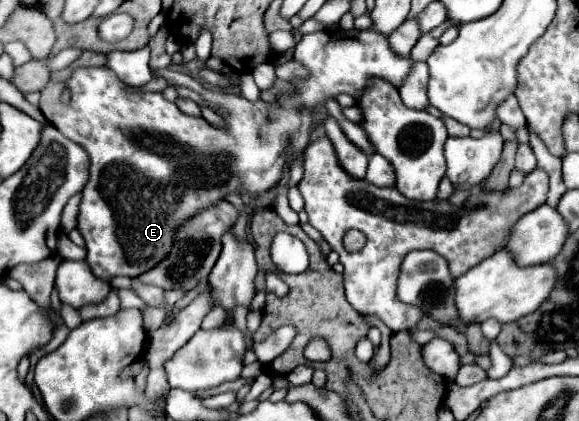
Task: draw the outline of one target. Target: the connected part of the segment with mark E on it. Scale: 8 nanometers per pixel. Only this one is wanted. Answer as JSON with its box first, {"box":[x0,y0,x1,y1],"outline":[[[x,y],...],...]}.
{"box":[39,30,411,284],"outline":[[[333,30],[333,32],[315,32],[315,34],[305,34],[299,44],[295,46],[295,52],[293,52],[293,60],[299,62],[301,66],[305,66],[309,70],[309,76],[305,78],[295,78],[291,80],[293,84],[293,90],[291,94],[289,92],[283,92],[277,96],[277,102],[263,102],[263,100],[257,100],[257,102],[249,102],[245,100],[243,96],[235,94],[235,92],[225,92],[225,90],[207,90],[203,88],[199,82],[195,82],[195,78],[191,78],[189,74],[175,74],[173,80],[179,80],[183,82],[183,86],[195,90],[197,94],[201,94],[209,104],[213,106],[219,106],[219,108],[225,108],[227,112],[221,114],[221,118],[225,120],[225,128],[217,128],[213,124],[209,124],[205,118],[201,116],[187,116],[183,114],[173,102],[165,100],[161,96],[161,92],[141,92],[141,94],[135,94],[135,92],[127,92],[123,90],[121,86],[121,80],[115,76],[115,72],[109,72],[109,68],[77,68],[73,70],[71,78],[65,83],[53,83],[49,82],[47,86],[41,91],[39,110],[41,114],[45,116],[47,122],[51,122],[63,136],[67,136],[69,140],[77,142],[77,144],[83,144],[83,148],[89,152],[89,158],[91,158],[91,170],[89,170],[89,182],[87,186],[83,188],[83,198],[81,198],[81,206],[79,206],[79,224],[77,224],[77,230],[83,234],[85,242],[87,242],[87,258],[85,262],[89,264],[91,272],[105,280],[107,284],[115,278],[115,276],[129,276],[129,278],[137,278],[141,276],[143,272],[149,272],[151,268],[155,268],[159,262],[165,260],[165,256],[169,256],[169,252],[173,250],[173,244],[175,244],[175,234],[179,230],[179,226],[187,220],[191,220],[193,216],[201,214],[205,208],[221,202],[227,198],[227,194],[231,192],[237,192],[237,194],[261,194],[261,192],[267,192],[271,190],[273,186],[277,186],[281,180],[283,180],[283,174],[285,174],[285,164],[287,164],[287,156],[291,158],[291,162],[295,160],[301,160],[303,158],[303,152],[309,144],[309,136],[311,132],[317,128],[317,122],[315,122],[315,112],[317,108],[325,102],[325,98],[329,96],[337,96],[341,92],[347,92],[351,94],[353,98],[359,98],[361,90],[365,88],[365,80],[371,78],[371,76],[379,76],[379,78],[385,78],[387,82],[391,82],[393,86],[399,86],[403,82],[403,76],[407,76],[409,68],[411,68],[411,58],[401,58],[397,54],[391,52],[389,44],[387,44],[387,38],[385,36],[379,36],[377,32],[371,32],[371,30],[351,30],[351,32],[345,32],[345,30]]]}

